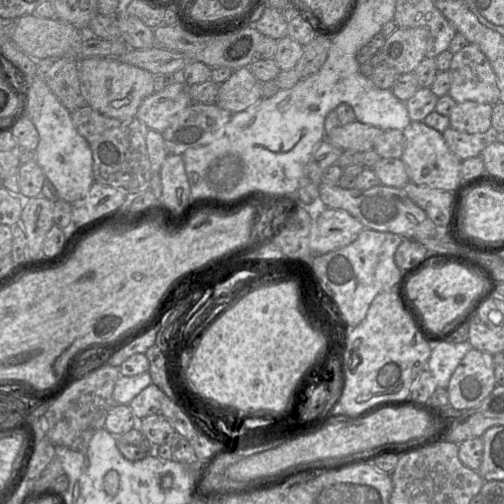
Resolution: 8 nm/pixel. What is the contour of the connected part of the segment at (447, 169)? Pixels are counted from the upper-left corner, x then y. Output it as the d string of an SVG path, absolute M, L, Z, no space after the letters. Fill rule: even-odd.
M411 121L403 130L403 134L404 151L401 160L405 164L409 181L419 186L452 192L462 180L462 161L450 151L443 134L423 121Z

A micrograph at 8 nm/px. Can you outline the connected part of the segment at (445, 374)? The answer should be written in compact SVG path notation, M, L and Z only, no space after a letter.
M469 341L442 342L432 346L426 368L432 373L437 387L447 388L449 380L462 358L473 349Z

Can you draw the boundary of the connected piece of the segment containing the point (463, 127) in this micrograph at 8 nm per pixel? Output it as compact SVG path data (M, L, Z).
M474 101L457 103L449 115L450 127L468 134L487 135L492 139L493 105Z

